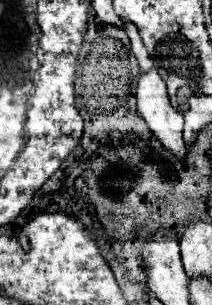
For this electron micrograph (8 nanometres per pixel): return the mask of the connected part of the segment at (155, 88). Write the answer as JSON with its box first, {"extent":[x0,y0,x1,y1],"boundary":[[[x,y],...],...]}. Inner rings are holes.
{"extent":[138,69,186,159],"boundary":[[[156,69],[142,73],[138,91],[138,113],[144,117],[152,133],[160,139],[160,143],[178,159],[186,157],[186,145],[182,139],[182,117],[172,109],[166,85]]]}

